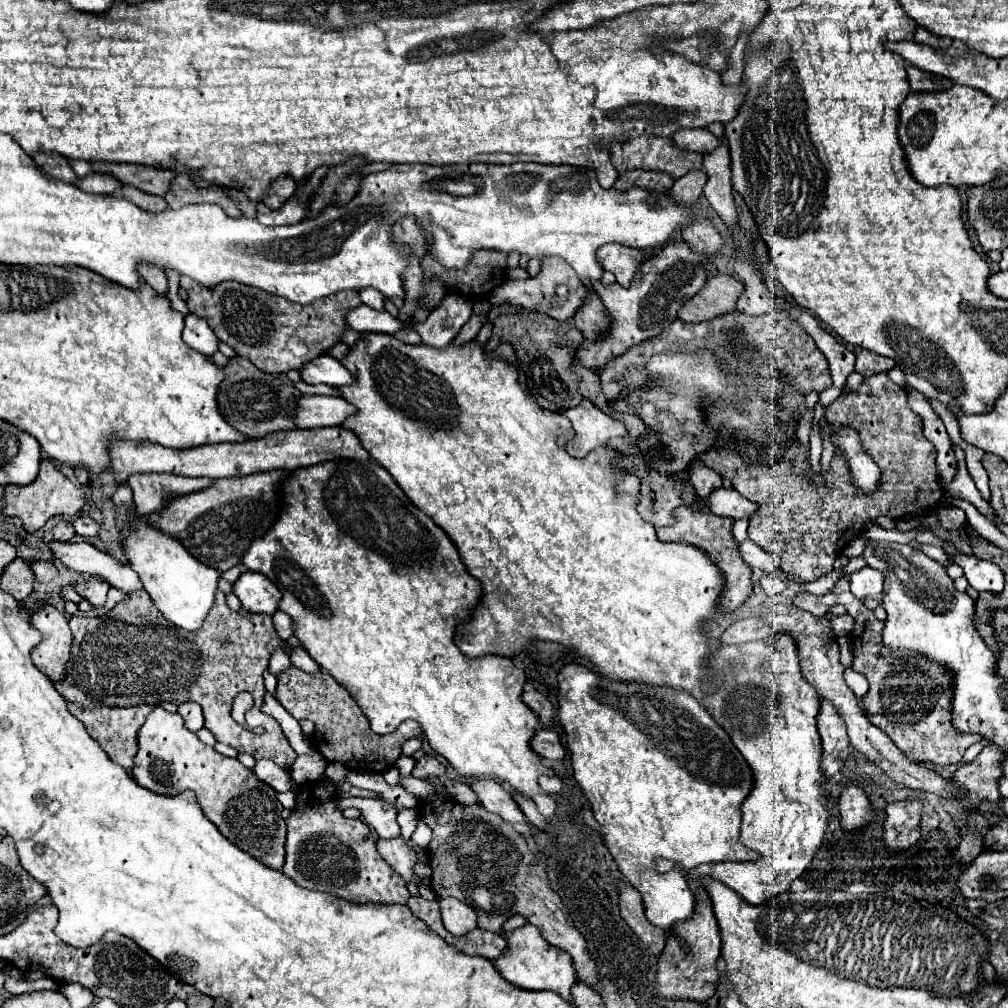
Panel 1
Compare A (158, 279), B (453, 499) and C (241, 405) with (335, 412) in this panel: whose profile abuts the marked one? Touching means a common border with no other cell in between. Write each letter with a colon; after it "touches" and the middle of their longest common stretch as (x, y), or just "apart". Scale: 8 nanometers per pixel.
A: apart
B: touches (353, 406)
C: touches (294, 411)

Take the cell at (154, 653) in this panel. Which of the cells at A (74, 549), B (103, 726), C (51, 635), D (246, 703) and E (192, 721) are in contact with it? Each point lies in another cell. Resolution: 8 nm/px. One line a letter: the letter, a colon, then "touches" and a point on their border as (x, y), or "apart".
A: touches (134, 592)
B: touches (110, 707)
C: touches (70, 650)
D: touches (231, 709)
E: touches (199, 706)

